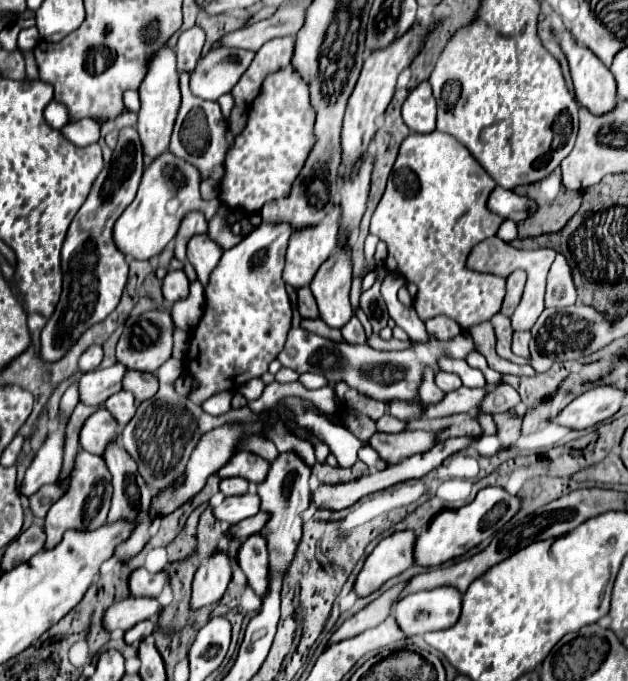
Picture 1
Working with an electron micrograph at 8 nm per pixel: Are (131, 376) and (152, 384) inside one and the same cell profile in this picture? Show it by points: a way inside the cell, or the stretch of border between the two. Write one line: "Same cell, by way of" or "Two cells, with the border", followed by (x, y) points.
Same cell, by way of (150, 386)

